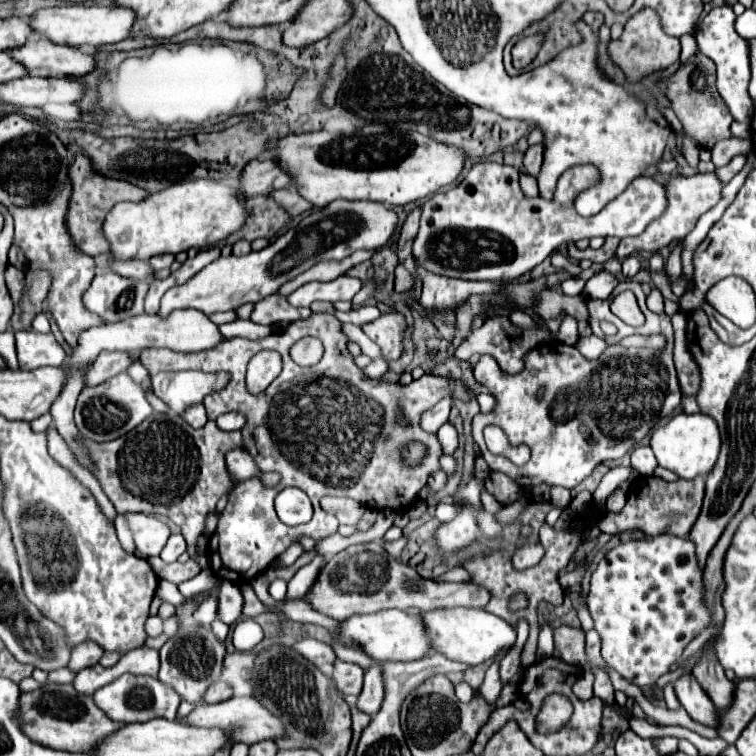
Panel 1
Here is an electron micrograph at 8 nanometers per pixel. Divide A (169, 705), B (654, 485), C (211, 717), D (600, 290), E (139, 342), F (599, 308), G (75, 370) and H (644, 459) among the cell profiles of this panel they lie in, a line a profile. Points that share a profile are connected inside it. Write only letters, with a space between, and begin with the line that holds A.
A
B
C
D
E G
F
H

